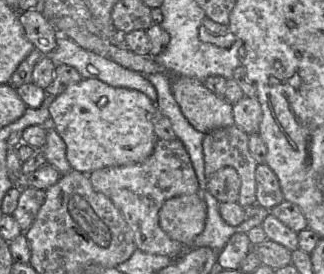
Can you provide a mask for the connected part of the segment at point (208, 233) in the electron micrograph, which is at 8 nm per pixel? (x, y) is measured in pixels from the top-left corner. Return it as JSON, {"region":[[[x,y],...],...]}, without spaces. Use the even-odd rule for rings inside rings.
{"region":[[[201,191],[201,193],[207,206],[205,228],[189,248],[209,247],[220,252],[234,234],[248,233],[252,228],[261,226],[270,214],[270,210],[260,207],[252,218],[245,220],[238,226],[230,226],[219,213],[220,202],[207,191]]]}

